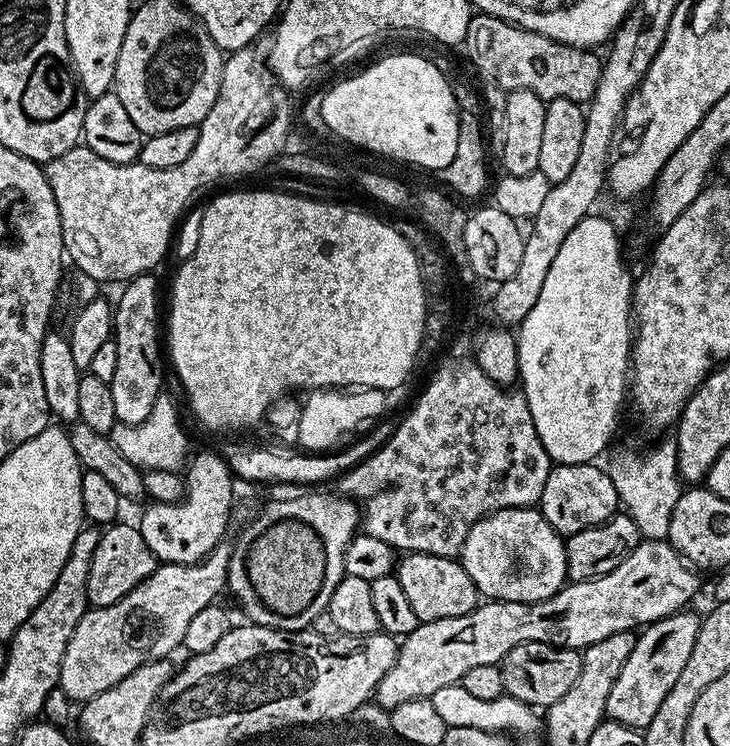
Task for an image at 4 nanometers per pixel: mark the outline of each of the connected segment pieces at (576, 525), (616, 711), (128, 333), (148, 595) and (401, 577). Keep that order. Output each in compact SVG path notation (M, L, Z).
M596 462L557 464L546 478L546 490L542 494L538 507L540 513L546 518L546 522L550 522L550 526L554 526L554 530L565 538L571 538L574 534L578 534L578 530L586 530L599 524L605 524L617 515L618 509L621 507L620 495L618 490L614 490L614 482L610 478L610 474L603 467L599 468L598 465L599 463Z
M692 610L676 612L665 620L656 620L647 625L637 635L634 650L630 650L630 658L626 658L626 666L618 674L610 698L606 698L606 716L609 720L617 720L628 728L643 730L658 714L658 706L662 706L662 698L670 694L670 686L678 682L678 674L682 674L686 662L690 662L690 652L698 638L701 617L695 616Z
M145 274L142 276L135 276L133 280L127 281L123 285L124 288L120 292L120 301L115 301L114 304L114 339L118 346L118 370L114 370L114 378L112 379L112 393L114 394L114 414L117 421L121 424L140 424L146 422L146 417L150 414L150 410L154 406L156 399L162 395L162 389L160 388L164 384L164 364L166 368L166 360L160 357L160 348L162 352L162 312L156 309L156 280L155 275Z
M221 542L206 559L196 564L160 564L130 594L126 594L118 602L105 608L89 607L88 613L74 626L74 634L70 634L70 642L66 646L66 654L62 654L62 670L60 671L61 688L72 702L83 702L102 694L102 690L110 690L126 674L138 670L138 666L149 664L151 660L163 660L171 657L175 648L179 649L186 638L186 626L190 626L190 618L198 614L198 610L206 610L228 586L228 563L232 557L232 544Z
M413 552L399 557L394 569L406 599L414 609L414 614L422 622L434 622L438 618L458 618L470 614L478 606L476 583L466 574L459 559L451 556L435 556L425 552Z

